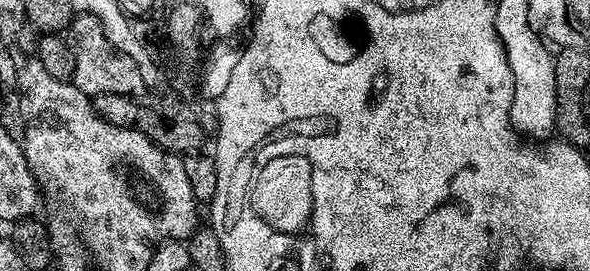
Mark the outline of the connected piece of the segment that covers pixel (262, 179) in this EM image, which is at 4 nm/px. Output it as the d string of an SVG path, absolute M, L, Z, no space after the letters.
M288 154L272 158L256 171L251 187L251 205L257 217L268 226L284 234L300 235L310 225L313 217L313 193L311 192L311 164L303 156Z

